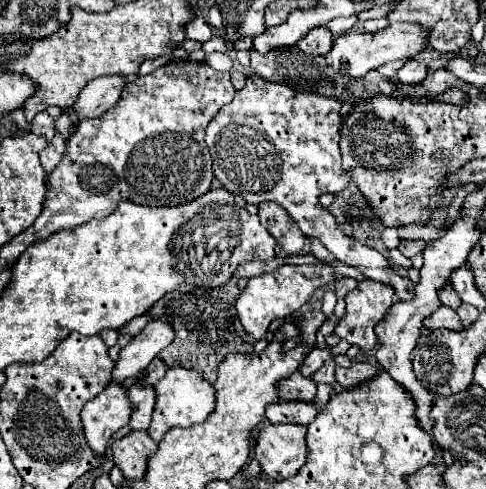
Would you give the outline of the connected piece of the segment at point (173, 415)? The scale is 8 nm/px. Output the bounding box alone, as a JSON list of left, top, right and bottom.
[148,367,216,443]

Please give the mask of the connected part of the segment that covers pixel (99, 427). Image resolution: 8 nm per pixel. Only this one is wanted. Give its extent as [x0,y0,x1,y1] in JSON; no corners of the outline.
[82,383,132,453]

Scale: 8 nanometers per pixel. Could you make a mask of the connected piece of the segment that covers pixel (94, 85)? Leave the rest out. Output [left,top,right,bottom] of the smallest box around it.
[64,77,124,123]

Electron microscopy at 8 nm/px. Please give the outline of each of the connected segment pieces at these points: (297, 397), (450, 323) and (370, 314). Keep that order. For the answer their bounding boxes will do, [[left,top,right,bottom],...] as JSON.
[[278,371,316,403],[424,307,464,331],[334,279,400,351]]

